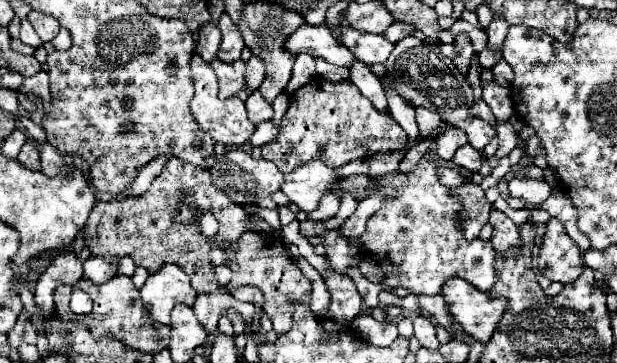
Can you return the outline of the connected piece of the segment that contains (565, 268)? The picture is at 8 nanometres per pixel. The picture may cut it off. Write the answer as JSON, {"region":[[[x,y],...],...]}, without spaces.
{"region":[[[554,217],[546,223],[546,235],[542,239],[538,261],[540,271],[550,281],[572,283],[582,273],[584,263],[580,257],[580,247],[568,237],[564,225]]]}

